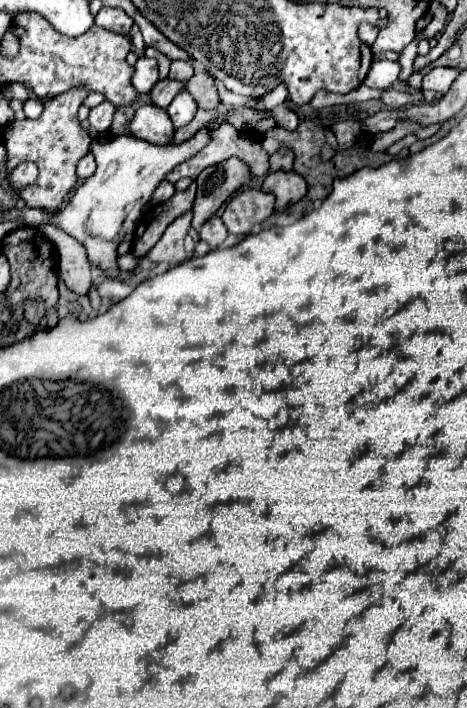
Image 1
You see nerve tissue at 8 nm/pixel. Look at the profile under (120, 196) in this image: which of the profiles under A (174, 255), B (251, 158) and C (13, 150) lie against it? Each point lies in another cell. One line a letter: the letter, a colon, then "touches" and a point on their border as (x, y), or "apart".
A: apart
B: touches (196, 151)
C: touches (42, 209)

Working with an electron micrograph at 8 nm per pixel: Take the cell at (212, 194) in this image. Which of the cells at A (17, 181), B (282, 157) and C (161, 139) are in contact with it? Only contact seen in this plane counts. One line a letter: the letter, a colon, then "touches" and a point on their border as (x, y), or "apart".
A: apart
B: apart
C: apart

